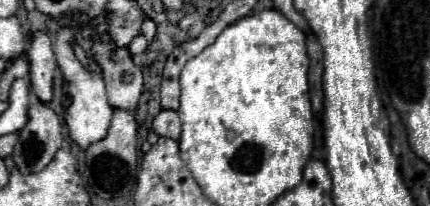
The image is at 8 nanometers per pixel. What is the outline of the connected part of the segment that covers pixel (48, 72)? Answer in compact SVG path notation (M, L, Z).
M36 30L30 34L30 48L24 52L28 60L28 80L30 80L30 92L44 104L48 104L54 98L54 74L60 70L52 40L44 30Z

